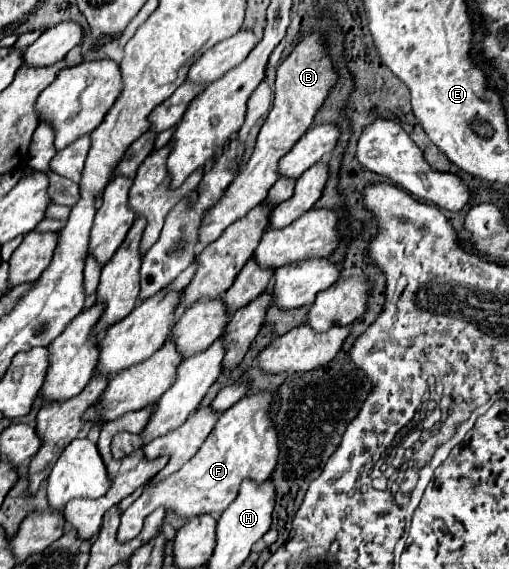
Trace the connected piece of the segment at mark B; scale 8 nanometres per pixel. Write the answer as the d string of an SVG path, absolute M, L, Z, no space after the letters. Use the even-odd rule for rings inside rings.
M311 34L311 36L303 38L303 42L299 42L295 46L295 50L281 62L281 66L277 68L273 108L271 108L265 124L259 130L255 150L253 150L251 158L247 160L247 164L239 170L237 178L227 186L227 192L217 200L215 206L211 206L203 214L201 226L199 226L199 238L197 238L199 244L207 246L209 242L213 242L215 238L219 238L223 234L223 230L229 224L247 216L247 212L251 212L255 206L259 206L265 200L267 190L279 178L277 176L279 158L287 150L291 150L293 144L309 130L313 116L321 108L321 104L327 98L335 80L337 80L337 74L331 66L331 60L327 58L327 54L323 50L323 42L321 42L319 34Z

